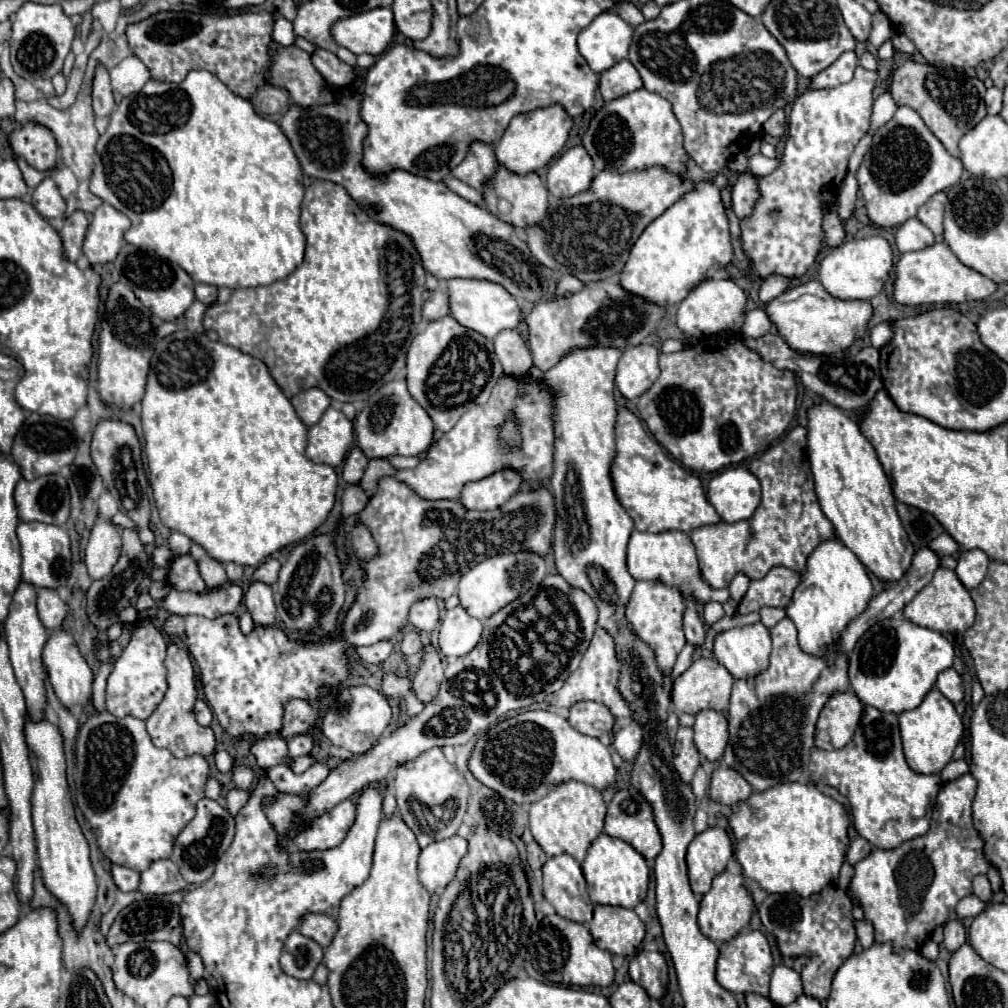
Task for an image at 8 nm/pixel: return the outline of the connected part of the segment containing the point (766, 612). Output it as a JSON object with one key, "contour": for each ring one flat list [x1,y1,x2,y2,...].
{"contour":[[763,607,759,611,759,614,761,617,761,622,767,628,772,628,786,617,786,612,783,608]]}

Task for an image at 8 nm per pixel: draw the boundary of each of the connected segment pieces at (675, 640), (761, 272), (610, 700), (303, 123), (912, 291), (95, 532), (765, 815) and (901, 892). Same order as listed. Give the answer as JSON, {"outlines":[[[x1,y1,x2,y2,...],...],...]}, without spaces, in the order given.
{"outlines":[[[637,582,633,588,633,594,629,598,625,618,631,626,635,626,635,634,641,642,645,642,653,652,655,652,655,662,659,672,667,674,671,672,677,654,685,646,685,636,683,636,683,612,685,612,685,600,681,592,675,588,669,588,661,582]],[[857,66,851,82,835,86,835,88,809,90,801,94,799,98,795,98,791,114,787,118,789,138,785,142,781,166,775,172,759,178,761,200,757,200,753,214,741,220,743,250,751,260,751,274,749,274,751,278,765,278,773,272,789,276,789,278,803,276,807,268,815,262,817,254,827,248,823,242,823,230,821,230,821,220,823,220,821,208,827,202,833,202,837,198,837,188,841,186,841,180,847,174,849,156,853,148,857,146,857,142,861,140,861,136,869,130,875,80,877,80,877,72]],[[599,626,595,630,595,636,593,636,593,640,591,640,591,644,589,644,583,660,581,660,579,670,575,670,565,680,563,688,557,690,557,692,553,692,547,698,547,702,553,704,555,708,571,708,573,704,577,704,581,700,595,700,595,702,605,704,615,718,633,716,635,712,629,708,629,704,625,702,621,690,617,688,617,684,619,684,619,672,621,672,621,660,617,658,617,652,615,652,615,640,613,640,613,636,605,628]],[[359,92,341,96,337,102,329,106,321,106,321,108,299,108,293,104,289,106,289,112,281,118,281,128,285,136,289,138,305,174,341,184,353,196,353,200,357,200,361,206,379,206,377,220,385,220,385,224,393,224,393,228,401,228,401,232,413,236,413,242,417,244,425,270,431,272,435,278,441,278,441,280,471,278,471,280,495,282,495,284,501,284,511,296,533,302,533,304,537,304,539,300,561,298,557,294,557,282,555,282,553,270,545,268,543,264,535,260,527,244,517,236,517,230,513,224,503,222,497,216,493,216,487,208,477,206,457,196,443,182,431,182,427,178,409,174,405,170,393,170,383,178,375,178,367,174,361,166,361,142,367,134,367,126,359,118,359,108,361,108]],[[935,242,917,252,905,252,895,264,893,298,899,304,921,306,921,304,963,304,973,300,985,300,997,290,997,284,983,274,967,268,951,252,947,242]],[[99,518,91,530,91,538,85,552,85,564,93,580,101,580,111,572,119,558,119,548,121,536,117,526]],[[801,782,753,792,731,816,737,840,735,856,745,876,771,894,799,894,805,898,829,884,837,884,851,842,849,826,851,818,843,804]],[[965,774,953,782,945,782,939,790,931,816,931,828,927,834,903,842,893,850,875,848,865,860,853,866,855,872,849,882,847,894,853,904,863,908,865,922,869,922,875,930,875,944,891,942,895,954,903,950,921,950,931,932,939,924,945,924,945,920,955,912,957,902,972,893,973,876,987,874,989,862,983,858,981,852,983,842,979,840,971,822,971,804,975,796,975,786,977,782,971,774]]]}

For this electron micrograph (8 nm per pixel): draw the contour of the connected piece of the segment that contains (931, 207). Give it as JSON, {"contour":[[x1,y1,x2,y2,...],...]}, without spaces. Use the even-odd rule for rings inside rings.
{"contour":[[939,192,937,196,931,196,917,212,917,218,935,234,937,240,943,238,943,208,947,204,947,194]]}

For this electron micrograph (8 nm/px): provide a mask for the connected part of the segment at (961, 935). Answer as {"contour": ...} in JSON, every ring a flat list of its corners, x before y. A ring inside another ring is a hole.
{"contour":[[949,920,945,926,943,926,943,934,945,934,945,948,949,952,955,952,961,944,967,942,967,930,963,926,961,920]]}

